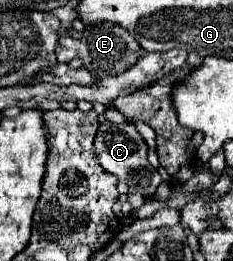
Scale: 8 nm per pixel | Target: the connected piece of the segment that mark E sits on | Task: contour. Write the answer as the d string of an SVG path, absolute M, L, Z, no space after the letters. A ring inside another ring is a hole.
M115 22L91 24L91 26L85 28L81 38L61 36L55 52L57 52L59 62L71 62L73 58L81 58L83 68L87 68L97 78L119 76L125 70L129 70L143 56L143 48L135 42L135 38L131 38L131 34L127 30L123 30L123 26L119 26Z

